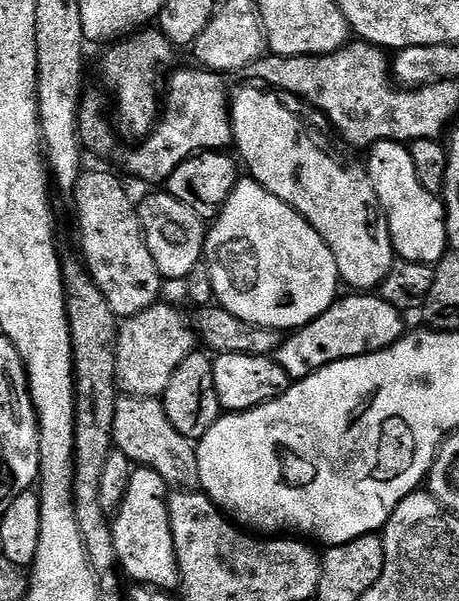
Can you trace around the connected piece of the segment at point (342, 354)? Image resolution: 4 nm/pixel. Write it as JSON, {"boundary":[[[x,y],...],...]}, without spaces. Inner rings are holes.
{"boundary":[[[347,294],[336,299],[325,314],[303,328],[292,331],[287,341],[277,348],[279,365],[292,381],[298,382],[312,376],[318,368],[329,366],[338,360],[348,360],[354,356],[365,356],[368,352],[380,352],[389,348],[405,335],[404,313],[385,302],[379,294]]]}

